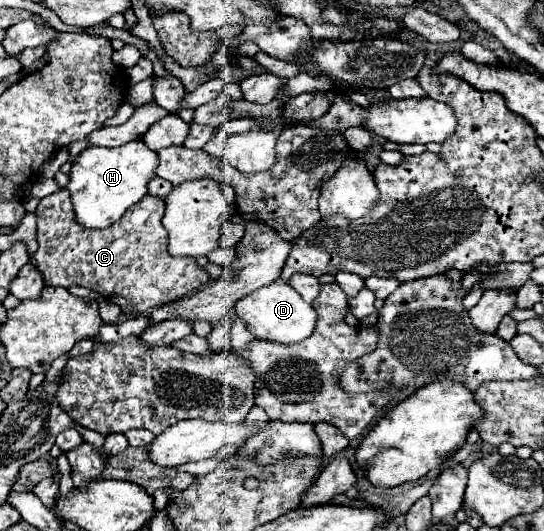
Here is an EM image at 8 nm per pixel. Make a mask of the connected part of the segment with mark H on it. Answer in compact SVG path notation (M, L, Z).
M141 140L127 142L119 148L85 148L69 170L67 190L75 212L73 220L89 230L109 228L125 214L127 208L131 208L143 198L143 194L147 194L147 180L155 176L155 166L157 154L147 150Z

